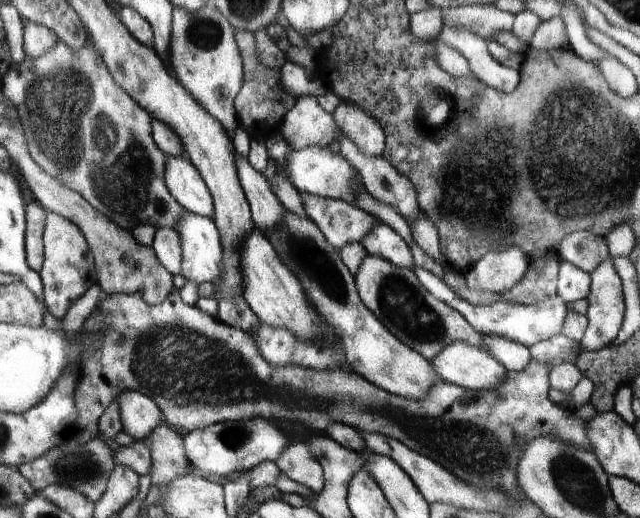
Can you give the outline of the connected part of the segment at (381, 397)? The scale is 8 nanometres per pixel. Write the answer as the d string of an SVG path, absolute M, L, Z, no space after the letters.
M178 289L170 292L169 297L159 305L152 306L148 304L139 294L111 294L103 295L103 298L97 304L97 307L91 312L91 315L85 320L83 334L86 334L86 357L82 359L82 372L78 377L77 389L74 393L74 402L78 408L78 421L76 423L75 438L80 442L89 442L91 438L99 435L98 421L102 414L106 411L107 406L110 405L123 390L140 391L143 395L150 396L155 400L155 403L161 408L165 423L172 426L174 429L183 428L190 432L193 430L200 430L204 427L214 425L217 422L234 422L239 420L246 420L247 418L254 418L255 416L271 420L273 423L301 423L306 428L318 429L325 431L331 424L342 422L346 426L356 428L361 432L371 432L372 434L383 434L391 436L399 440L402 444L406 444L408 448L422 453L424 456L430 456L438 464L442 464L447 471L453 472L460 480L466 481L468 484L474 484L476 488L497 488L502 489L507 496L518 496L521 500L524 497L523 490L518 483L518 460L522 458L522 451L524 447L533 441L537 436L549 436L551 439L562 440L571 444L573 447L583 449L586 452L592 451L590 436L587 435L587 422L575 416L575 407L555 404L549 400L547 392L550 388L549 373L553 368L550 364L539 363L537 360L531 360L530 364L520 372L509 370L506 375L506 382L502 386L492 390L468 390L467 388L450 384L447 382L439 382L435 384L427 394L426 398L422 400L412 400L404 398L403 396L395 395L392 392L385 391L378 385L371 383L370 380L365 379L362 375L351 370L310 370L299 366L285 366L278 368L271 365L264 359L261 352L258 350L256 343L253 341L249 333L244 332L238 327L229 326L218 318L212 318L210 315L203 313L196 305L187 305L178 294Z

